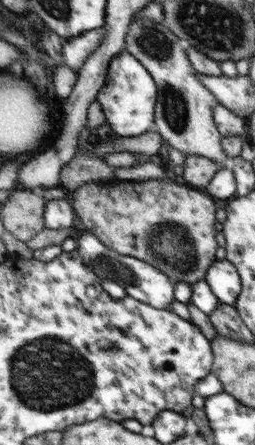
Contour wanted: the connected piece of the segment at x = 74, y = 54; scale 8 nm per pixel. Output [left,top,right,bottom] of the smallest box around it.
[61,26,104,74]

